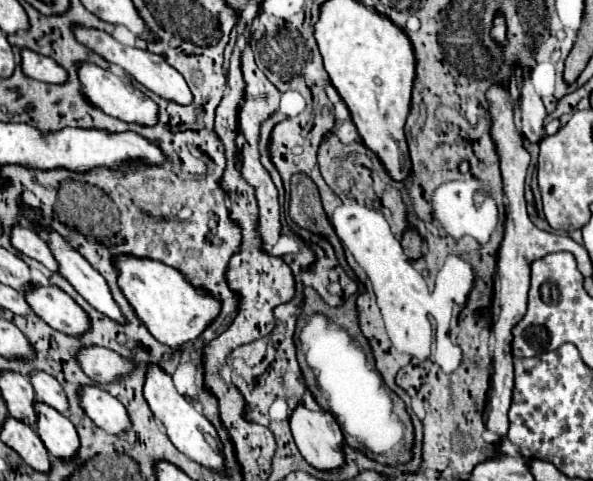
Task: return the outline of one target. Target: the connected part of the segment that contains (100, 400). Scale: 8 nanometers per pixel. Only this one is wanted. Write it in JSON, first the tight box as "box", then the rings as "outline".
{"box":[80,385,132,435],"outline":[[[98,385],[82,389],[80,405],[86,411],[86,415],[106,433],[120,435],[132,427],[126,407]]]}

